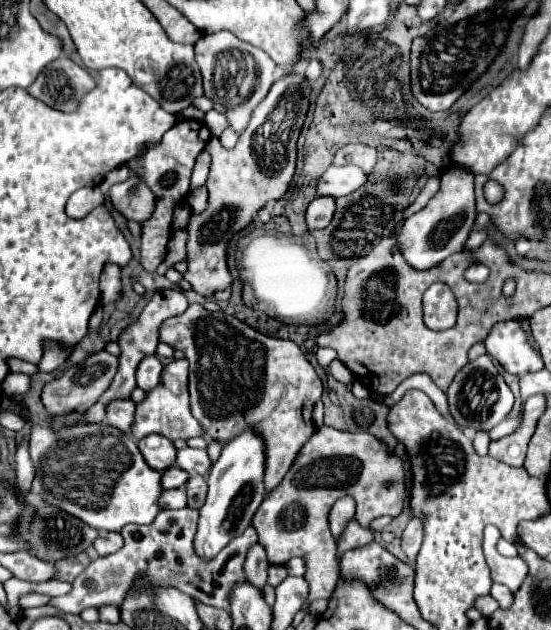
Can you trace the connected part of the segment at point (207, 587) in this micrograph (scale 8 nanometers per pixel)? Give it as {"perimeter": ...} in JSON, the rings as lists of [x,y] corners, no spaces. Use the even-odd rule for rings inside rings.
{"perimeter":[[[185,507],[179,511],[165,509],[161,511],[151,525],[129,525],[123,527],[121,535],[125,539],[123,549],[109,557],[97,557],[91,565],[75,579],[73,591],[63,597],[53,597],[51,605],[61,609],[63,613],[81,613],[87,607],[101,605],[121,605],[129,589],[145,579],[151,587],[177,587],[185,595],[195,601],[209,603],[211,607],[221,607],[229,611],[231,607],[231,589],[245,581],[245,555],[253,543],[257,543],[257,531],[253,525],[245,529],[245,533],[217,555],[217,561],[205,561],[193,551],[193,537],[197,533],[199,511]]]}

